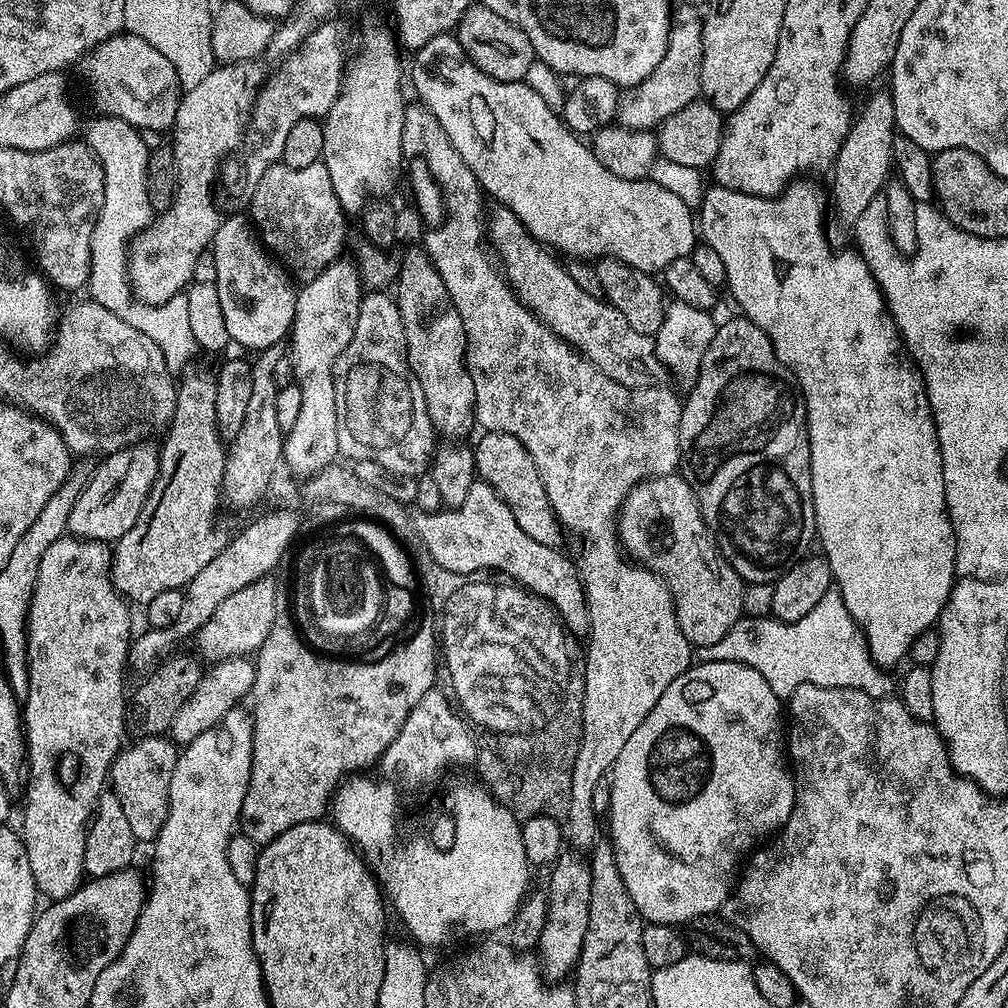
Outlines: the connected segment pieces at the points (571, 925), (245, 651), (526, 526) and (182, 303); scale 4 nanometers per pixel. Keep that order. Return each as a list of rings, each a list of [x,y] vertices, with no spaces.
[[[561,851],[556,865],[552,868],[552,877],[548,880],[546,891],[548,894],[548,913],[546,926],[542,926],[540,943],[538,945],[538,963],[540,971],[548,982],[560,982],[564,975],[571,973],[580,960],[582,942],[586,938],[586,926],[590,922],[590,866],[579,851]]]
[[[272,576],[258,578],[258,582],[250,582],[250,586],[230,594],[230,598],[226,598],[226,602],[222,602],[222,606],[214,610],[206,626],[197,630],[194,637],[194,643],[200,647],[199,655],[205,661],[208,659],[208,662],[219,662],[231,660],[233,656],[247,657],[262,646],[274,618],[278,615],[274,581]]]
[[[484,432],[481,440],[474,444],[476,454],[476,471],[479,479],[488,484],[510,506],[510,514],[514,514],[514,522],[534,538],[534,542],[542,542],[542,546],[560,548],[565,533],[550,502],[546,498],[546,490],[542,478],[538,474],[538,466],[534,466],[534,458],[510,434],[501,432]]]
[[[107,114],[89,128],[86,143],[96,156],[100,174],[104,177],[102,206],[96,216],[94,234],[88,247],[87,295],[95,304],[106,306],[122,318],[134,330],[142,330],[154,346],[164,352],[169,372],[180,374],[189,367],[192,355],[198,352],[194,333],[190,330],[190,318],[186,311],[186,295],[170,298],[165,304],[142,304],[132,294],[128,283],[128,250],[132,239],[154,219],[150,194],[146,190],[146,166],[149,145],[144,145],[145,137],[140,129],[122,122],[122,118]]]

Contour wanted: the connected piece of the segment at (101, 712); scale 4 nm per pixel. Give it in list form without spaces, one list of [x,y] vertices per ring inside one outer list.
[[[65,534],[61,536],[46,554],[42,554],[42,562],[38,566],[38,578],[34,586],[34,594],[28,607],[28,697],[22,700],[22,719],[24,721],[24,747],[26,749],[26,787],[24,792],[24,832],[22,839],[24,849],[30,858],[30,870],[34,874],[36,891],[41,897],[48,896],[49,901],[61,900],[85,883],[84,855],[86,854],[86,838],[88,825],[93,819],[101,792],[105,791],[110,780],[110,769],[122,747],[120,739],[126,729],[126,692],[124,696],[124,672],[128,663],[128,649],[134,639],[132,632],[132,616],[128,613],[129,603],[112,587],[110,565],[112,553],[107,543],[99,540],[80,540],[77,536]]]

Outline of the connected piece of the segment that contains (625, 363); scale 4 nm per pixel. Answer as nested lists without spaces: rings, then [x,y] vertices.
[[[496,206],[493,212],[491,209],[490,248],[495,259],[502,265],[506,279],[512,285],[512,291],[516,293],[516,297],[558,339],[564,340],[580,355],[586,357],[594,365],[596,371],[606,374],[606,378],[610,378],[627,388],[655,388],[665,383],[666,369],[656,353],[655,339],[651,336],[638,334],[638,330],[634,330],[634,326],[630,326],[630,322],[626,322],[626,318],[622,318],[622,314],[618,314],[616,307],[608,303],[607,300],[586,294],[586,290],[582,290],[582,286],[578,286],[578,282],[574,282],[574,278],[570,278],[567,267],[559,264],[555,260],[557,257],[545,245],[528,235],[523,222],[509,208]]]

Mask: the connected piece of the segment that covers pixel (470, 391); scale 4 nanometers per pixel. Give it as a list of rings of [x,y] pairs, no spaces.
[[[423,247],[412,248],[401,259],[394,281],[394,299],[404,327],[406,338],[406,354],[408,355],[408,369],[415,376],[418,386],[422,386],[422,394],[426,398],[426,410],[430,414],[432,427],[441,437],[452,442],[460,442],[472,432],[476,424],[474,411],[474,384],[470,382],[470,374],[466,367],[468,359],[468,343],[466,342],[466,330],[462,326],[462,318],[458,318],[458,310],[438,274],[438,270],[428,259]]]

